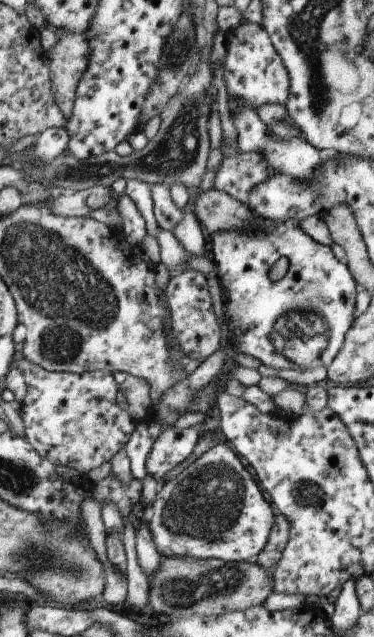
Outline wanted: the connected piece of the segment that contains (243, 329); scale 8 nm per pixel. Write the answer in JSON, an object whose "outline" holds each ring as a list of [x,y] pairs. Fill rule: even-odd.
{"outline":[[[254,216],[258,222],[258,230],[249,233],[237,233],[236,231],[222,231],[215,232],[211,236],[211,250],[209,251],[209,257],[214,262],[214,270],[217,273],[217,278],[219,281],[219,286],[221,287],[221,298],[223,300],[223,306],[225,310],[225,320],[224,326],[226,327],[226,338],[229,338],[229,344],[231,344],[232,352],[241,352],[242,354],[247,354],[257,359],[261,364],[266,366],[271,366],[273,368],[280,369],[281,367],[286,367],[287,369],[297,370],[297,369],[307,369],[317,368],[318,366],[327,366],[331,363],[331,360],[335,357],[335,354],[341,349],[345,334],[352,324],[353,311],[354,311],[354,299],[358,287],[353,281],[351,274],[348,269],[338,262],[333,256],[329,247],[318,244],[314,242],[308,235],[305,235],[299,228],[298,222],[289,220],[285,223],[273,223],[265,221],[260,217]],[[285,257],[289,261],[289,267],[287,272],[281,280],[277,282],[271,282],[269,280],[268,272],[269,268],[275,264],[275,262],[281,258]]]}

